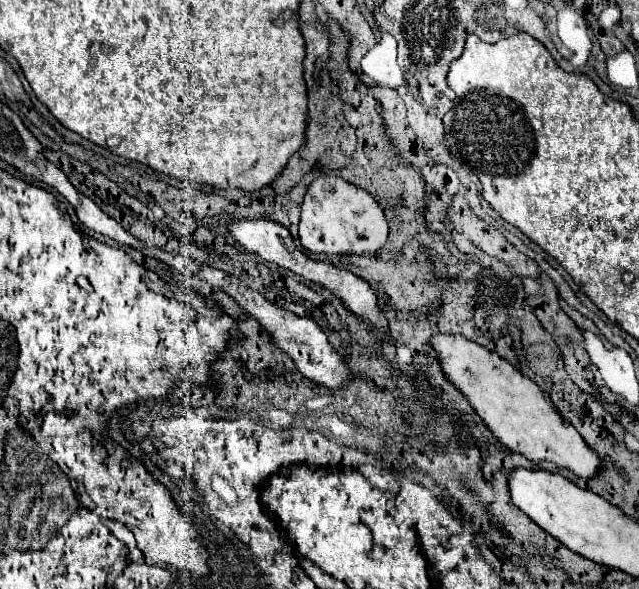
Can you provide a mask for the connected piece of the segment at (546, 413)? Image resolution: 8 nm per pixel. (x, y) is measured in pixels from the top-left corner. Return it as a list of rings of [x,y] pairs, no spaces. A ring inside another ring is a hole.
[[[435,335],[431,343],[447,379],[469,399],[479,417],[505,447],[533,463],[551,461],[583,479],[591,479],[601,471],[601,457],[581,439],[573,425],[559,415],[549,395],[503,357],[461,335]]]

